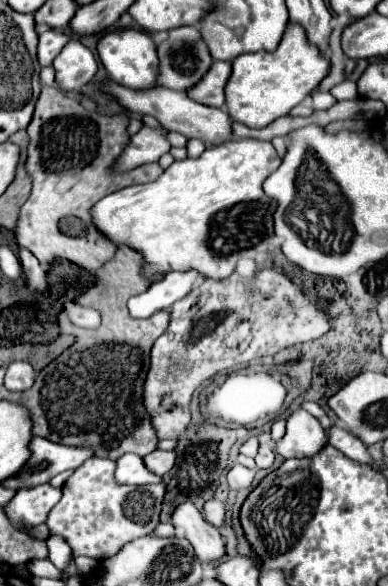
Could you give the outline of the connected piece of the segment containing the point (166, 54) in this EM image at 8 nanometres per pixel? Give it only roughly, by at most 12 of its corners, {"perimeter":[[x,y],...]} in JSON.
{"perimeter":[[169,29],[157,83],[189,91],[213,63],[201,31]]}

